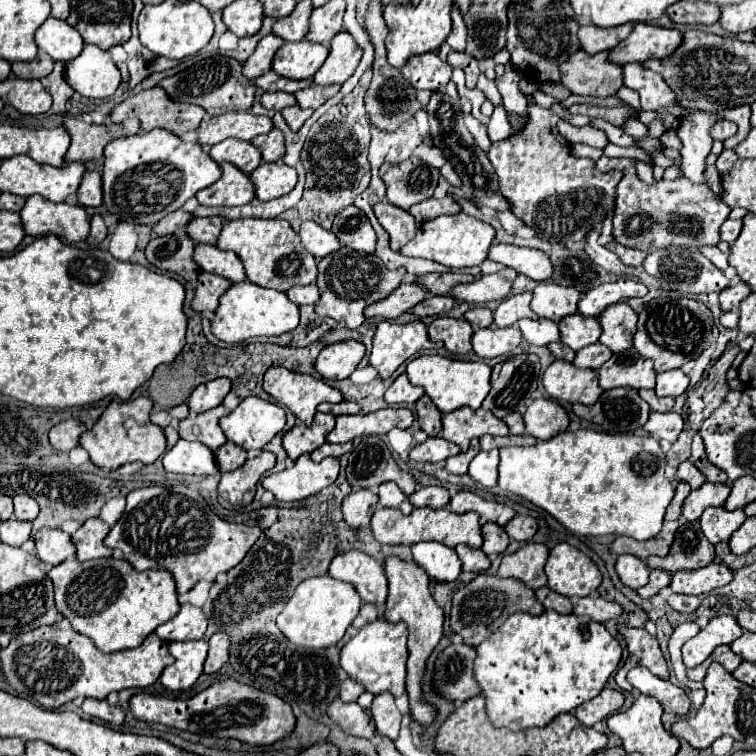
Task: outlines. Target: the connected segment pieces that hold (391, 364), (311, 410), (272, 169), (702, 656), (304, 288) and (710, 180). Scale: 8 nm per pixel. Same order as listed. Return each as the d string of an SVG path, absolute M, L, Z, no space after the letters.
M381 321L373 337L369 363L379 371L381 379L389 379L395 369L421 349L429 349L427 327L423 321L409 321L405 325Z
M285 367L267 369L263 389L281 405L285 405L299 421L311 425L319 403L341 403L343 395L321 379L299 375Z
M261 163L253 173L255 197L259 201L271 201L275 197L287 195L297 183L297 171L289 165L279 163Z
M733 615L713 617L705 629L701 629L693 639L683 645L683 663L685 667L701 665L715 647L729 645L743 635L743 627Z
M315 283L299 285L299 287L291 287L287 291L287 297L297 305L315 305L319 301L319 289Z
M715 165L707 166L705 170L705 177L707 180L707 185L711 187L712 191L715 191L715 193L719 195L719 191L721 191L721 181L719 181L719 173Z

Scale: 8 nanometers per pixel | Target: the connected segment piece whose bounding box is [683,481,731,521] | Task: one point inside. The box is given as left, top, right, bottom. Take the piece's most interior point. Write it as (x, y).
(707, 495)

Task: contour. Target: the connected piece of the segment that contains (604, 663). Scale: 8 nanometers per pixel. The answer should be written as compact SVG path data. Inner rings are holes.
M543 611L543 615L539 615L539 617L533 617L529 613L513 613L491 637L487 637L483 641L483 645L477 647L475 679L479 681L479 685L483 689L483 695L487 699L487 715L493 721L493 725L495 727L509 727L511 731L521 731L521 729L527 729L527 727L545 727L559 713L569 713L571 709L575 709L581 703L589 701L591 697L599 695L601 689L605 687L609 675L617 669L619 661L621 661L621 645L617 643L617 639L605 629L605 625L601 625L597 621L591 621L589 617L579 617L579 615L573 615L573 613L571 615L561 615L561 613L555 613L555 611Z

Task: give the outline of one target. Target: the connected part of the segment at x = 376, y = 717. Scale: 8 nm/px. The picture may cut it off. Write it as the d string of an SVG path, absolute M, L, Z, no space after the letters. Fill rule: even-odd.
M379 693L371 705L371 715L373 721L377 725L377 731L385 737L389 737L391 741L395 741L399 737L399 729L401 729L401 713L395 705L395 697L391 693Z

